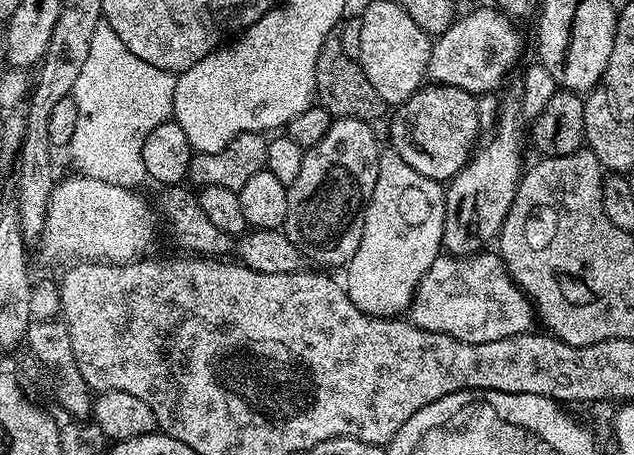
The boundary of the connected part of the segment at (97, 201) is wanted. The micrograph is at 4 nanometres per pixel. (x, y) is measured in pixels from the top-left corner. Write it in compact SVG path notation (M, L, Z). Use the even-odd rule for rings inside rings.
M73 174L69 180L61 179L49 198L43 235L38 240L40 256L44 260L68 260L67 262L95 262L98 264L131 264L147 257L156 240L156 228L152 225L152 208L138 196L138 192L98 178Z

